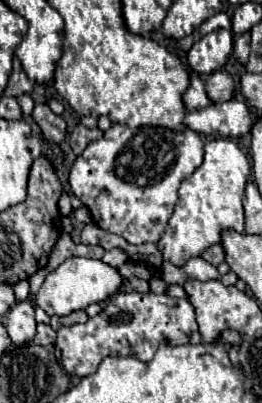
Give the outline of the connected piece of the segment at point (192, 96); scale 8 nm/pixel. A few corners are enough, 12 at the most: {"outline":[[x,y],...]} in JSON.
{"outline":[[199,75],[191,77],[185,99],[187,111],[211,105]]}

